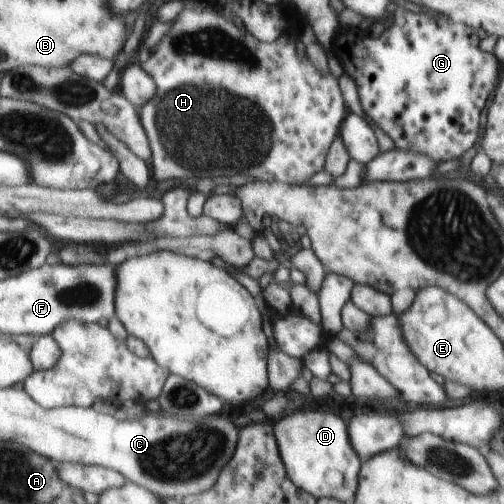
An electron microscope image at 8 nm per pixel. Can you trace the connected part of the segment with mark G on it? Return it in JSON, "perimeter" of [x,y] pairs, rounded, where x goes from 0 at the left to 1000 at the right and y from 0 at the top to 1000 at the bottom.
{"perimeter":[[[790,14],[768,52],[772,56],[748,75],[722,71],[712,85],[685,91],[683,143],[704,167],[726,238],[768,266],[788,296],[845,304],[871,323],[915,312],[946,282],[954,218],[982,167],[988,119],[974,105],[950,103],[946,71],[931,52],[879,32],[859,36],[827,20]]]}

